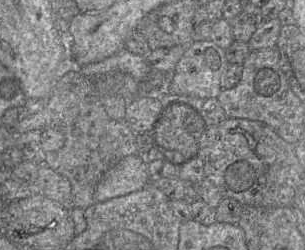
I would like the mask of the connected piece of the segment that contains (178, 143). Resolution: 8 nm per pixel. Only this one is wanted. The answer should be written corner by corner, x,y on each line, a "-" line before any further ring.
179,103
168,104
152,130
155,146
191,159
197,157
204,134
200,113

